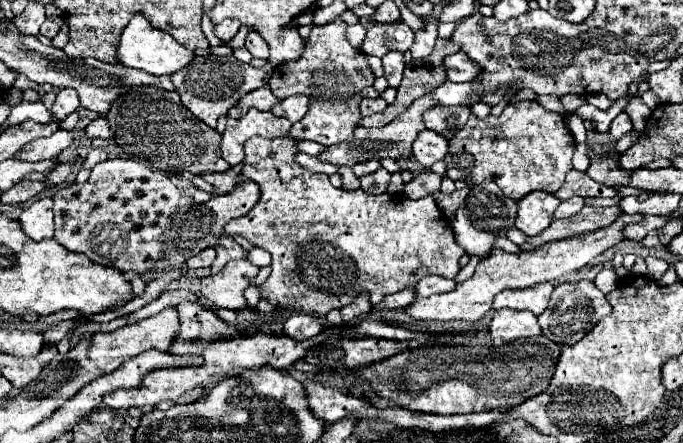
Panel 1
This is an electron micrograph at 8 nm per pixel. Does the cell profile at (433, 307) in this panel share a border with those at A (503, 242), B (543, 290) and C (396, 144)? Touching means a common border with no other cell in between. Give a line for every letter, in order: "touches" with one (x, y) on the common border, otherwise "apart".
A: touches (505, 250)
B: touches (515, 289)
C: apart

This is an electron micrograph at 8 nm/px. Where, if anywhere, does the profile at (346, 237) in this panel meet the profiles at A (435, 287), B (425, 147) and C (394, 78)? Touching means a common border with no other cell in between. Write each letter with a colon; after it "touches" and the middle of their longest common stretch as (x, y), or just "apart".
A: touches (434, 275)
B: apart
C: apart

